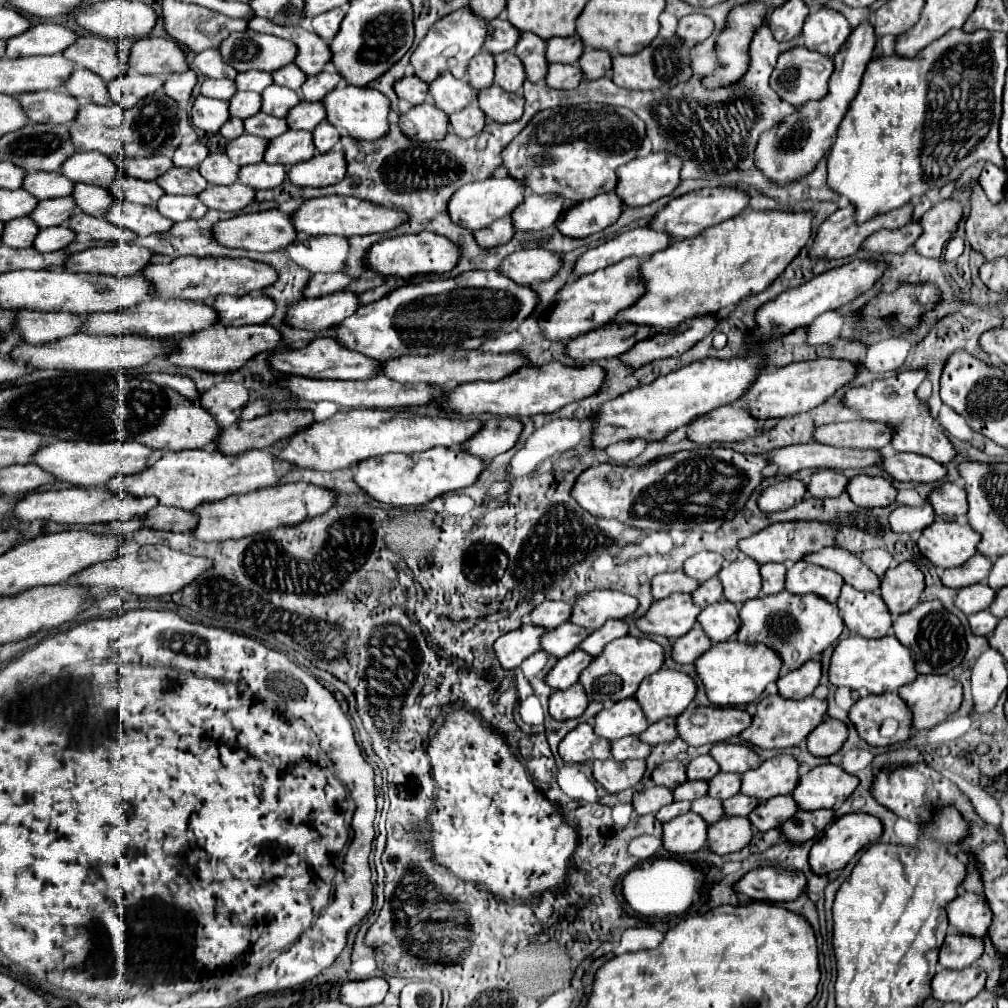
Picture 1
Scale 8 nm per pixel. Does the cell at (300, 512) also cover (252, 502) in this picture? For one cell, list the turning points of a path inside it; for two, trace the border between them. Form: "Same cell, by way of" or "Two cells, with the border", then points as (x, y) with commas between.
Same cell, by way of (300, 510)

